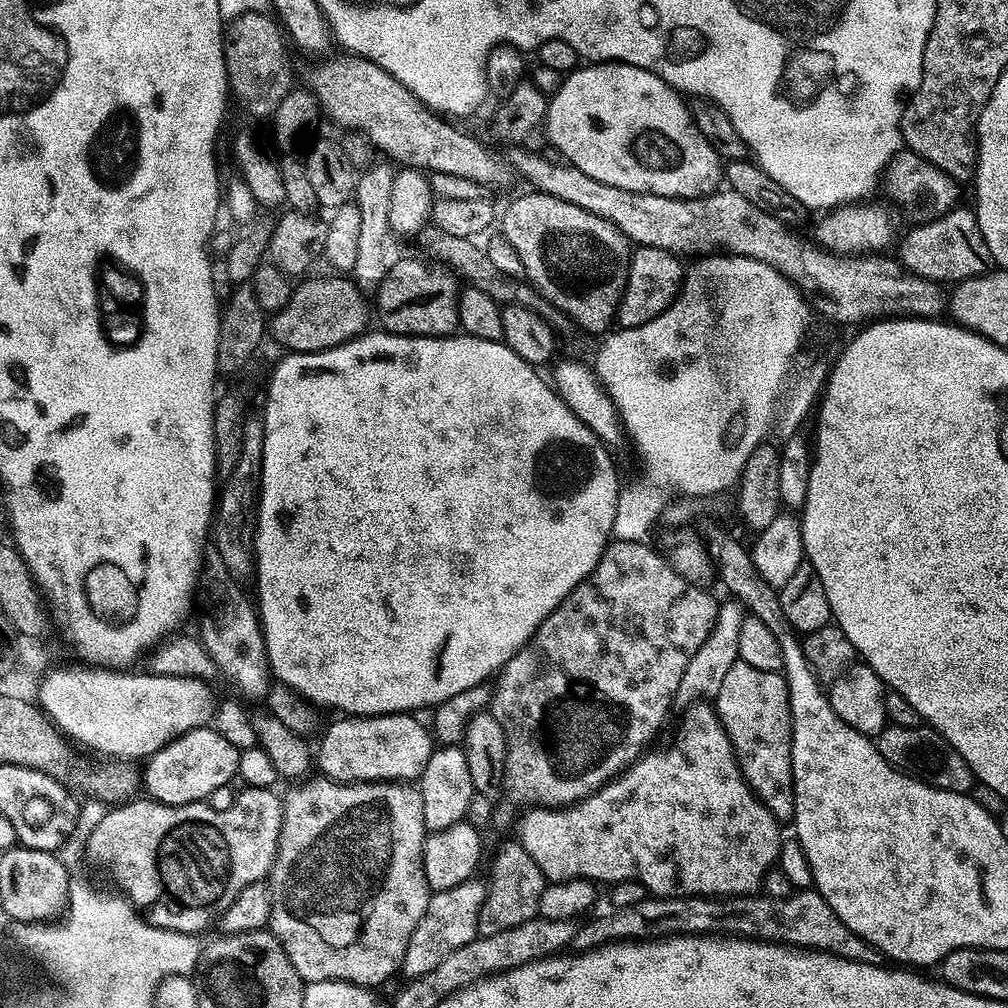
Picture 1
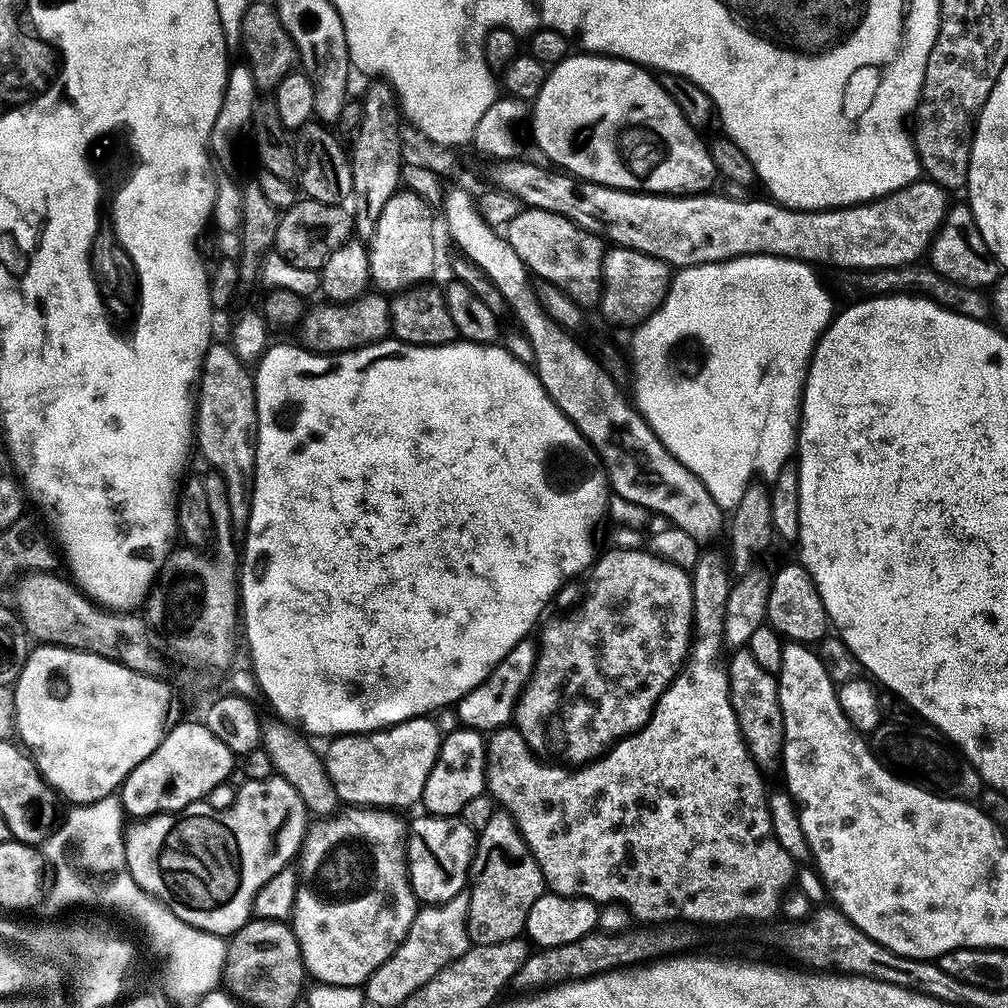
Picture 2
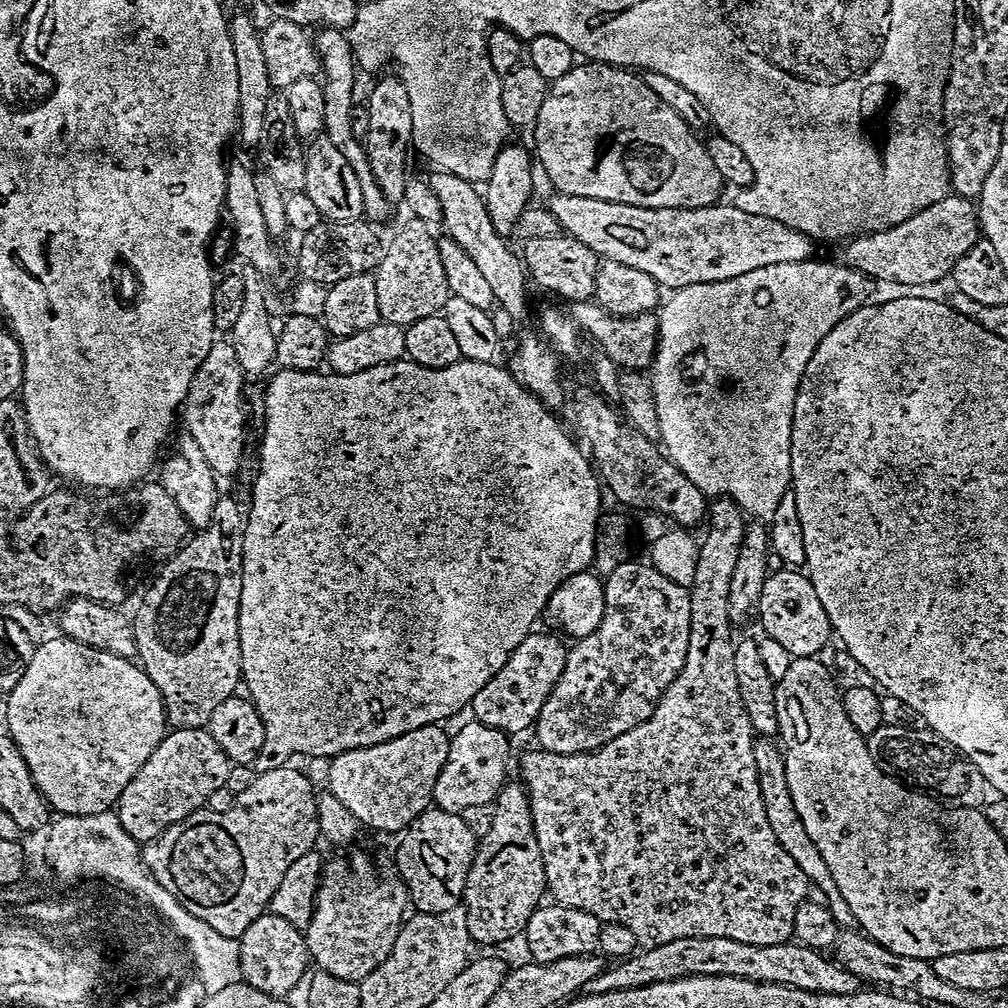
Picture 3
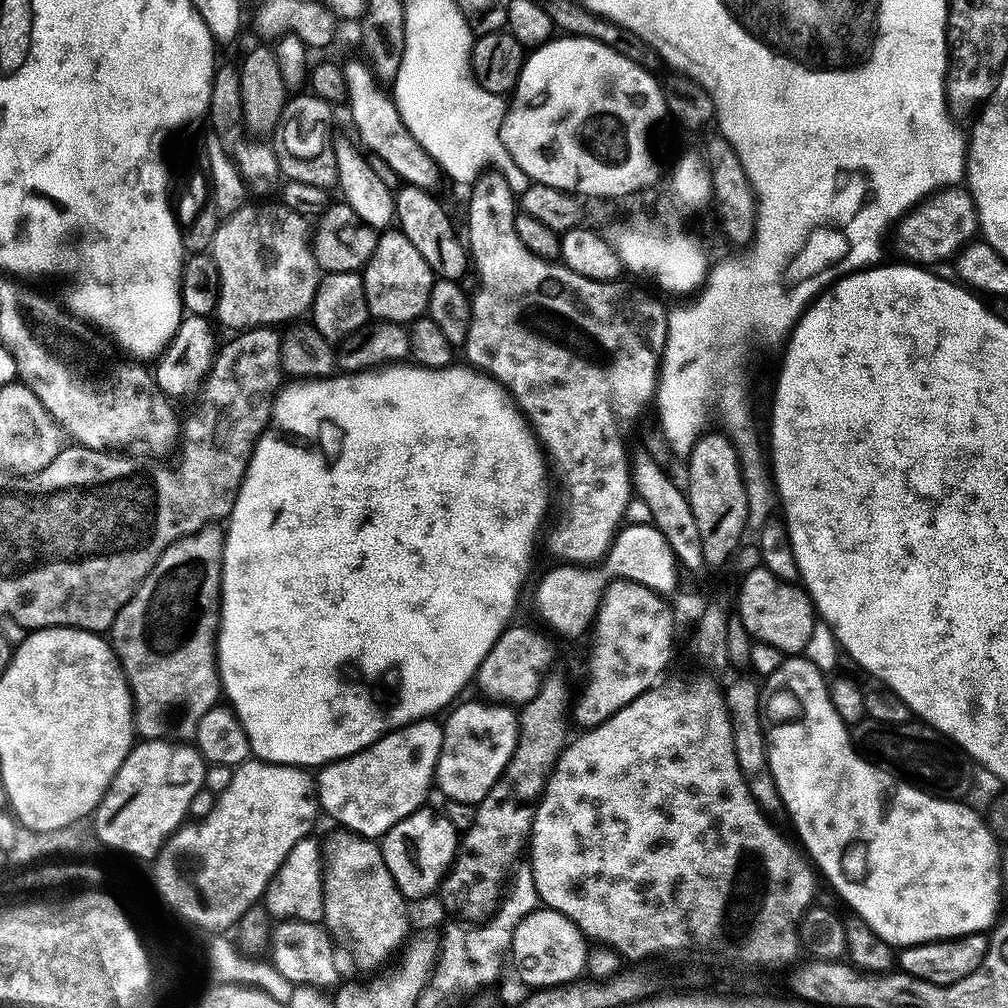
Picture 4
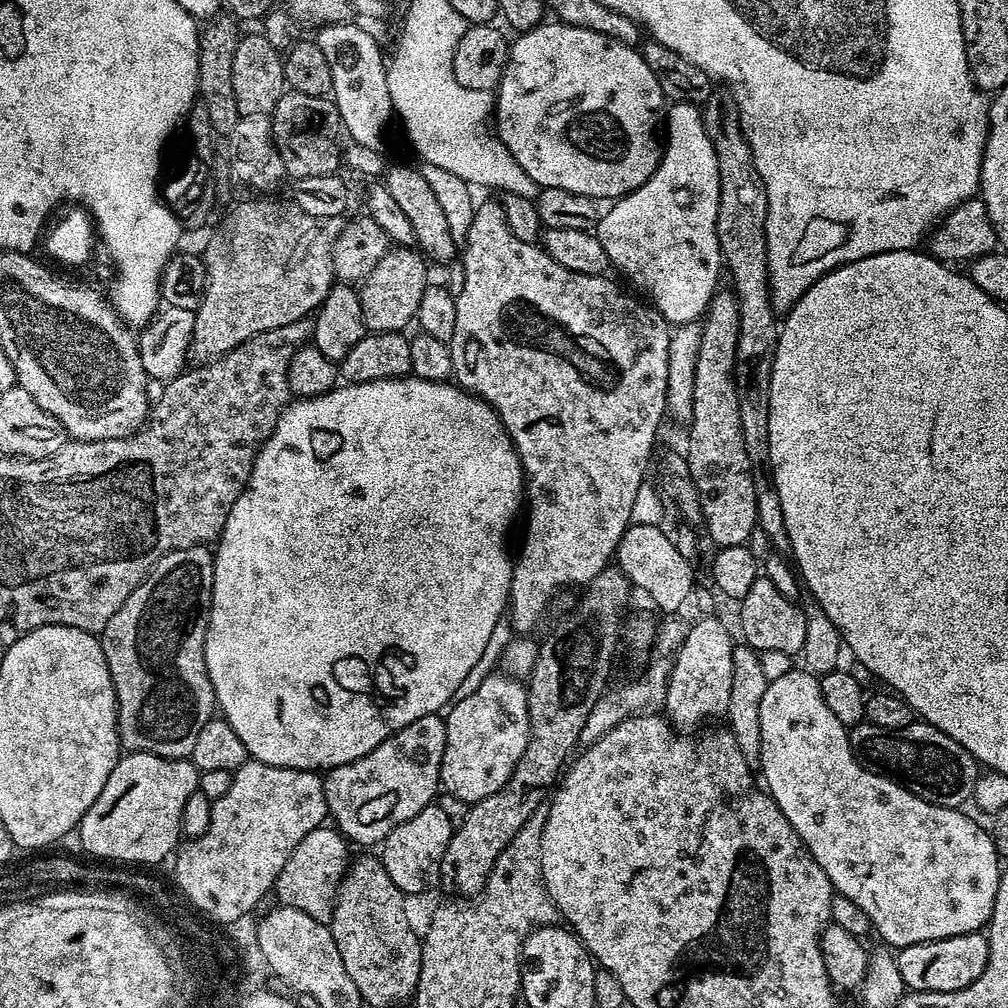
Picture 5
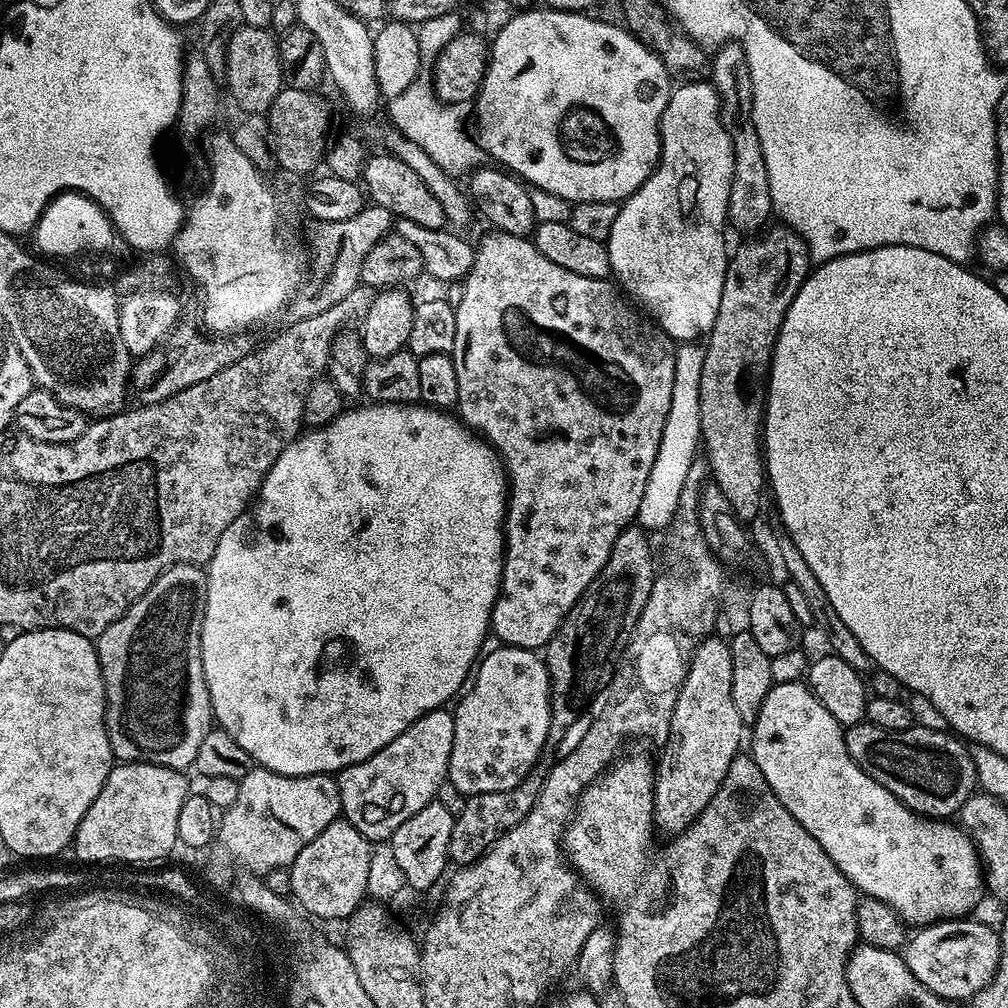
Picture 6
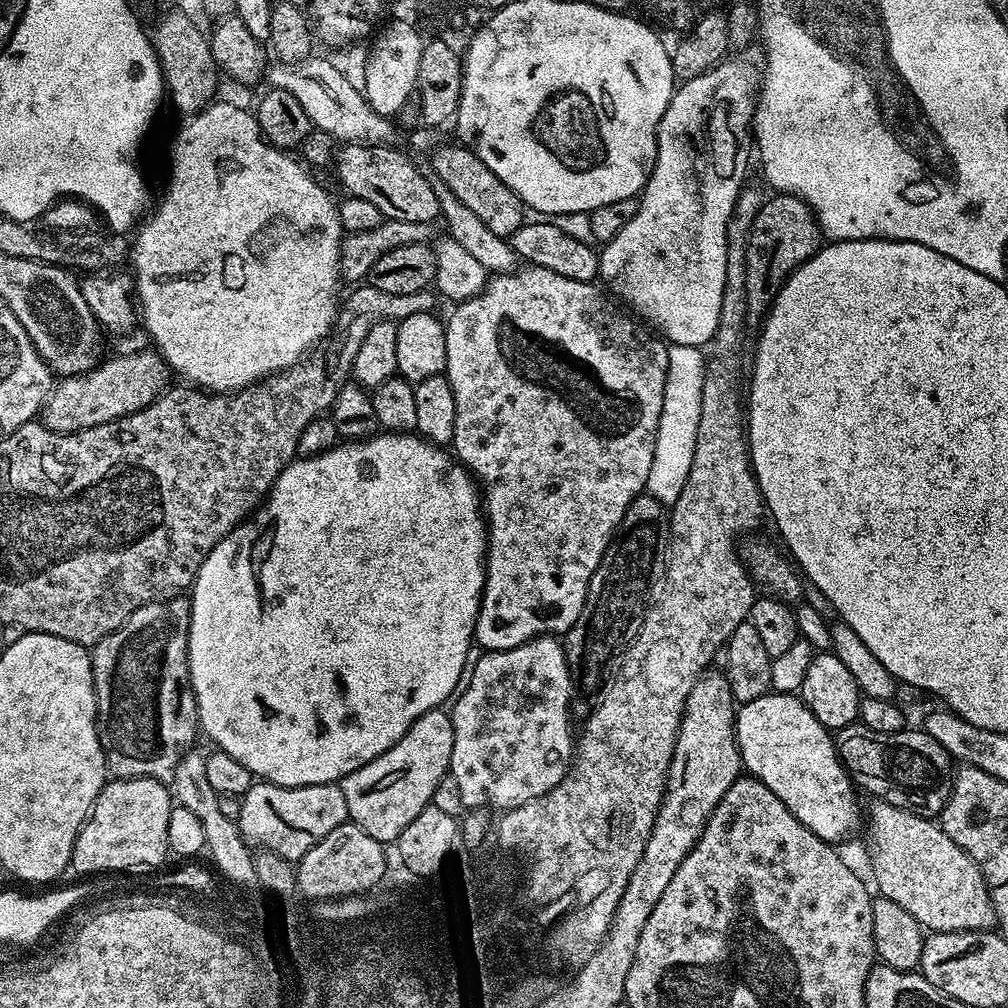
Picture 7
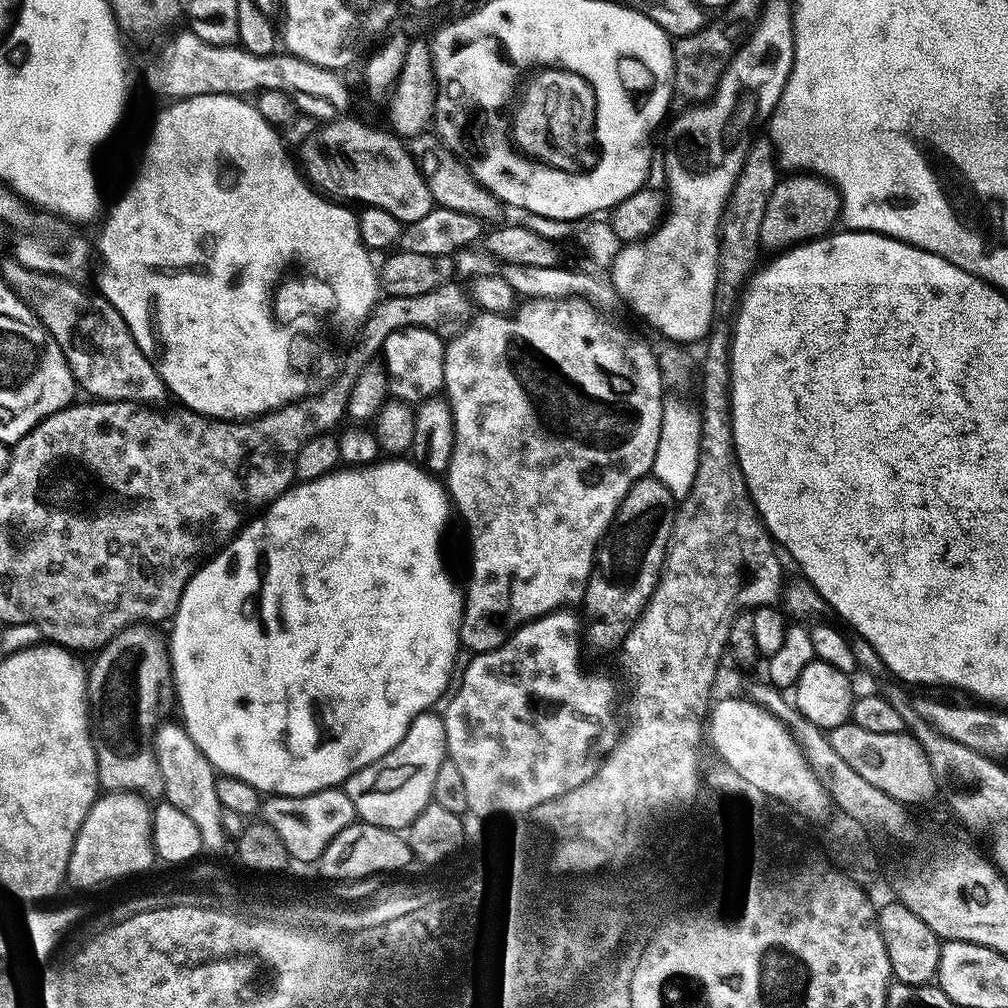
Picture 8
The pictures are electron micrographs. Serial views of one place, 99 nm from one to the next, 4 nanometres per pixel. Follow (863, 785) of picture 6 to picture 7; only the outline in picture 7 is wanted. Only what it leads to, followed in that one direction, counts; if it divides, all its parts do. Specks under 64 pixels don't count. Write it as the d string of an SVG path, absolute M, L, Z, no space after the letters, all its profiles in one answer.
M772 690L765 696L739 705L736 710L736 745L740 747L741 765L770 790L774 790L774 794L778 794L778 798L782 798L784 805L796 815L798 822L818 834L818 838L837 842L847 832L854 831L859 820L861 823L862 804L860 808L856 801L854 781L840 763L833 733L824 728L818 718L814 718L799 695Z

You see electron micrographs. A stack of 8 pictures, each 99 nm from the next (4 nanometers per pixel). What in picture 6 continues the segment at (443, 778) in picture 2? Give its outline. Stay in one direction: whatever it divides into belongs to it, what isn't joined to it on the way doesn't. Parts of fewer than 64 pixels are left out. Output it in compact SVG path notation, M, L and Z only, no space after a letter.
M496 646L486 656L475 665L474 675L466 691L455 701L452 712L454 746L450 750L446 780L467 797L514 790L514 786L533 775L532 767L539 762L544 744L549 743L548 731L552 725L552 683L541 653L531 648Z

